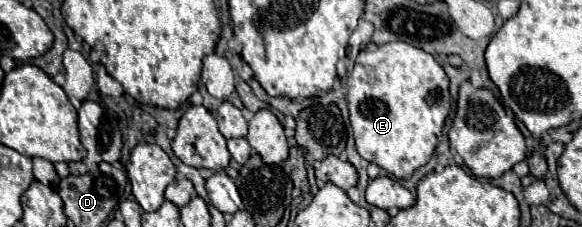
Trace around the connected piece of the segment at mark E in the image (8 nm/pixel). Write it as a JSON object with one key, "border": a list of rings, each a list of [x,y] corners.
{"border":[[[404,41],[386,43],[376,51],[360,51],[354,71],[348,77],[348,107],[350,125],[356,139],[356,149],[362,159],[376,163],[396,179],[410,179],[414,169],[426,165],[442,135],[446,117],[450,115],[450,79],[430,53]]]}

